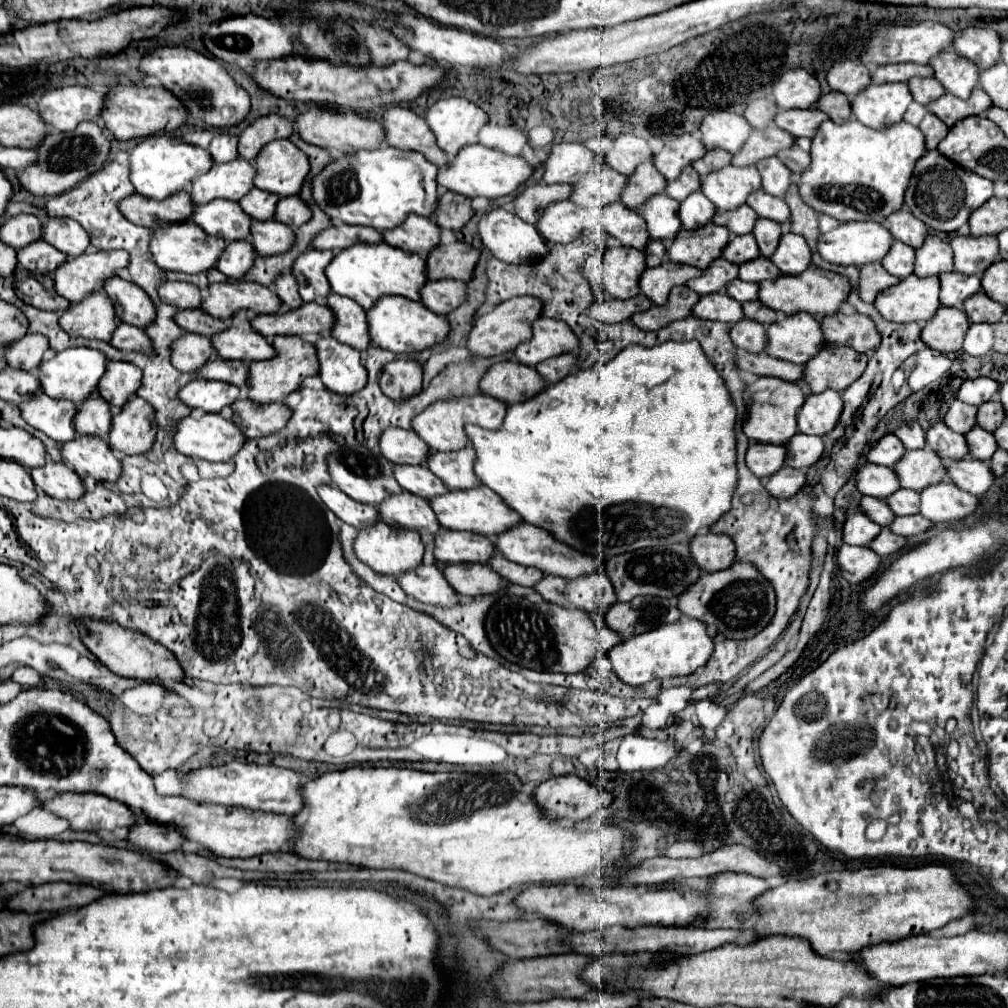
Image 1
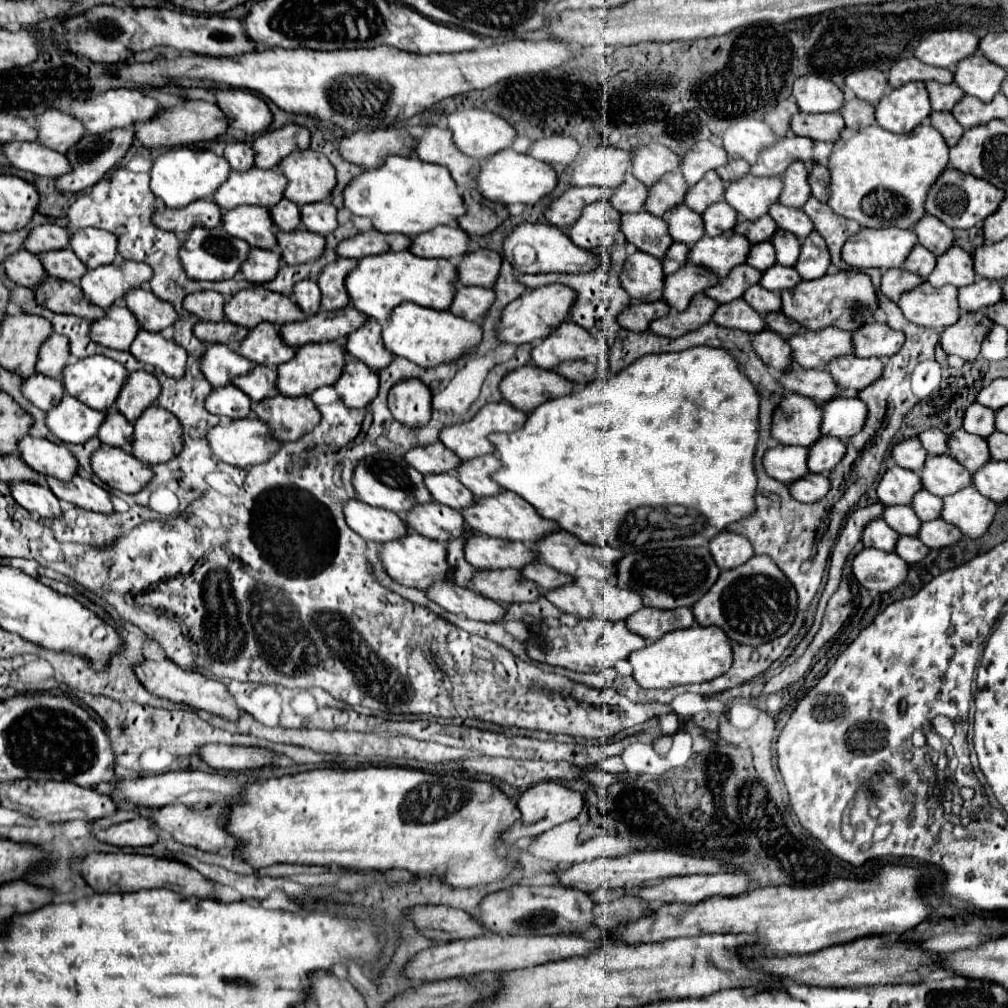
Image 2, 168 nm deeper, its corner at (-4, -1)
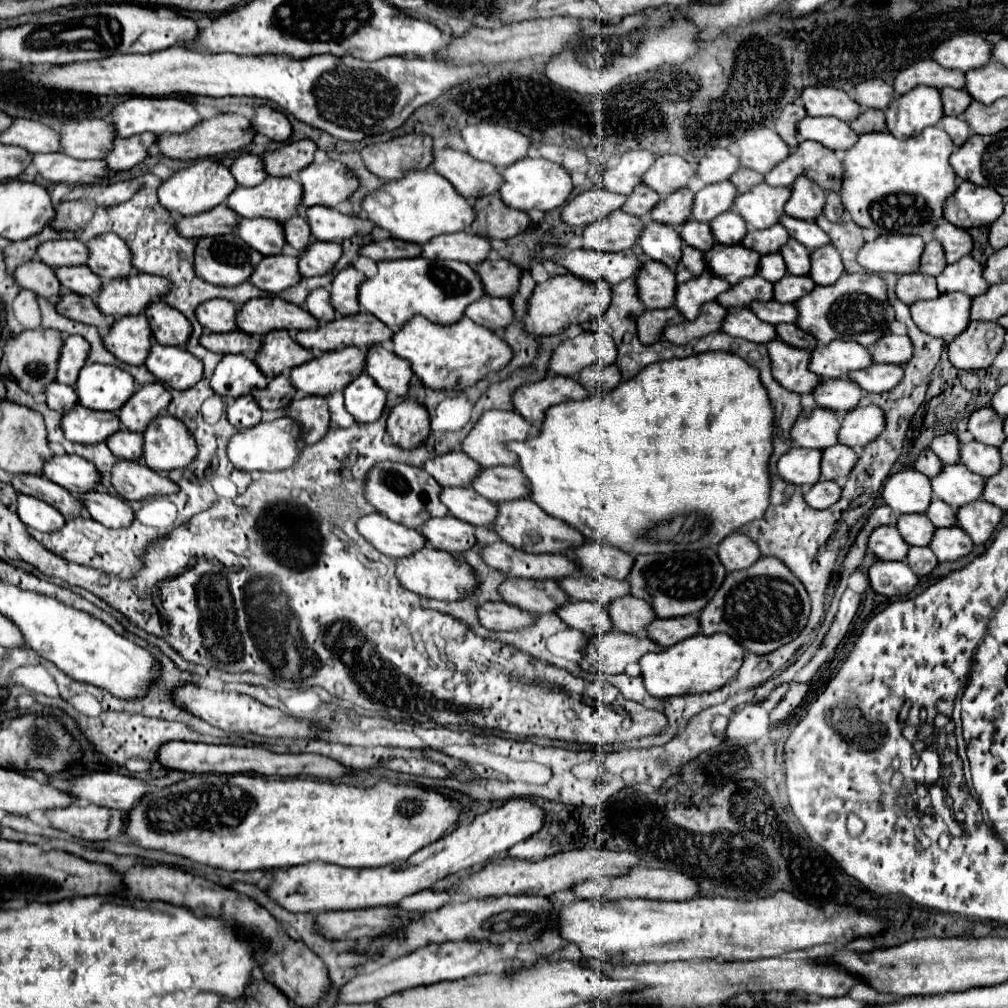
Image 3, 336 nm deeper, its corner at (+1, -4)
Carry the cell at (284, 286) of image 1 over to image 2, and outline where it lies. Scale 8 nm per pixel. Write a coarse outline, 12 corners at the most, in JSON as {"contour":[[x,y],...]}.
{"contour":[[314,280],[294,284],[292,296],[308,316],[320,308],[320,290]]}

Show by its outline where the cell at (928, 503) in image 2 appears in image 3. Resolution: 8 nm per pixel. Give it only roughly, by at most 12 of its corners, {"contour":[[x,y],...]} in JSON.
{"contour":[[933,501],[927,517],[935,527],[957,525],[957,511],[945,501]]}

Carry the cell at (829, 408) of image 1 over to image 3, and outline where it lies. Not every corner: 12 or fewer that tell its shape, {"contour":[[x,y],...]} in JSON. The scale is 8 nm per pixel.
{"contour":[[877,405],[847,413],[839,443],[865,447],[885,429]]}

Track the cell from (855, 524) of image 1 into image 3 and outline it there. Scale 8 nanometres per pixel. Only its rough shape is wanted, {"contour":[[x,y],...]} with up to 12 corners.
{"contour":[[879,527],[869,549],[881,561],[905,561],[909,545],[895,527]]}

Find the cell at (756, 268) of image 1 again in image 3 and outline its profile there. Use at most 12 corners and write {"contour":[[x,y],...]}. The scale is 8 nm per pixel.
{"contour":[[785,275],[775,283],[775,301],[795,303],[813,291],[809,275]]}

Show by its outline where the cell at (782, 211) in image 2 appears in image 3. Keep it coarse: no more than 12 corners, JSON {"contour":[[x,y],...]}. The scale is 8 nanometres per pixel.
{"contour":[[783,215],[781,225],[809,247],[825,247],[831,237],[815,221]]}

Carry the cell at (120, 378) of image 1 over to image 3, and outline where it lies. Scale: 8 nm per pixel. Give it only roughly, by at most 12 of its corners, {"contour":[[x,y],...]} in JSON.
{"contour":[[163,383],[137,387],[119,409],[125,429],[143,433],[167,409]]}

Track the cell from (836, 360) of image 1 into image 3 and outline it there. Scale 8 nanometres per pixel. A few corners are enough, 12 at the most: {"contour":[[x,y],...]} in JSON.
{"contour":[[899,365],[851,371],[849,379],[867,393],[897,387],[905,375]]}

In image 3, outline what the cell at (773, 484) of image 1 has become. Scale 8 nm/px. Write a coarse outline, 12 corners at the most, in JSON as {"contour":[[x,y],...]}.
{"contour":[[821,479],[805,491],[813,509],[827,509],[841,499],[835,481]]}

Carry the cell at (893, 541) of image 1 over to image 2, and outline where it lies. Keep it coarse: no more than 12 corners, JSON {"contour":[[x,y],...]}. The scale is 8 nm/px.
{"contour":[[900,536],[894,552],[908,564],[928,548],[916,536]]}

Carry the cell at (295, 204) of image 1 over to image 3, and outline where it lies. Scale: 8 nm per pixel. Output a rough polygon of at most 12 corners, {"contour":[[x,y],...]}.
{"contour":[[333,207],[307,209],[317,241],[369,235],[369,219]]}

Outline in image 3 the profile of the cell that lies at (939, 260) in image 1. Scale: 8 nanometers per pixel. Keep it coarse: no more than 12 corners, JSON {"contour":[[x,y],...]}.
{"contour":[[967,255],[937,277],[941,293],[977,297],[989,289],[983,265]]}

